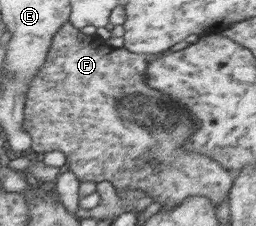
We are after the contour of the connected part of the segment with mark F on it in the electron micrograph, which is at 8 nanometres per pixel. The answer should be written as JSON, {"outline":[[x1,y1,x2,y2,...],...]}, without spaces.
{"outline":[[67,21,53,36,47,60,39,68,27,92,21,128,32,136,32,150,43,154,64,152,70,170,81,182,107,180,116,191,142,190,152,196,154,202,161,204,163,210,171,210,191,196,208,198,217,207,228,198,235,176,231,176,214,159,184,148,194,133,192,116,185,116,183,108,167,94,150,88,147,77,147,68,153,60,187,46,190,46,189,42,182,41,163,54,137,54,124,47,112,48,104,41,99,42,96,35,85,37,81,29]]}

